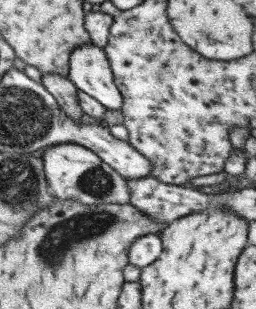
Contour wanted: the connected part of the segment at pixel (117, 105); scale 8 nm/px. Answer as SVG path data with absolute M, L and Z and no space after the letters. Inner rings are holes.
M93 43L76 47L69 58L68 79L78 90L94 97L106 109L120 110L123 98L115 86L109 58Z

